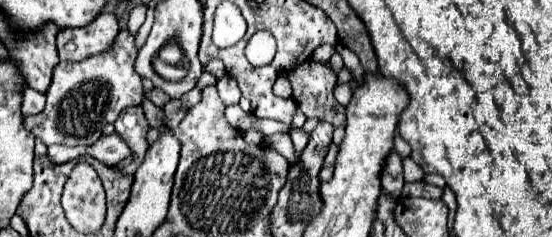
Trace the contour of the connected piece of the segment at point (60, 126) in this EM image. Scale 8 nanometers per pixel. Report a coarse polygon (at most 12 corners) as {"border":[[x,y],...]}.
{"border":[[134,34],[58,62],[46,108],[24,124],[46,146],[90,146],[146,98]]}

